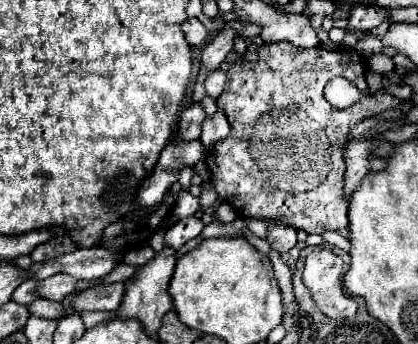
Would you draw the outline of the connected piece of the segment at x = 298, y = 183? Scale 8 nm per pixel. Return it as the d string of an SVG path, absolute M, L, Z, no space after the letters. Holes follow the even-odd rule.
M278 42L278 44L262 44L258 48L258 60L256 62L248 62L244 60L244 64L232 64L226 72L228 76L228 82L224 86L224 92L222 96L218 98L218 108L222 108L228 116L228 122L230 122L230 134L222 140L218 140L214 144L214 148L208 152L208 168L212 172L212 186L216 188L216 192L220 194L220 200L224 200L224 196L230 196L230 204L238 210L238 214L246 216L246 218L260 218L260 220L280 220L288 226L294 226L294 228L302 228L306 230L308 234L324 234L328 230L336 230L338 234L342 234L344 238L350 238L350 232L348 232L348 200L344 198L344 190L342 190L342 182L344 182L344 148L346 148L346 142L348 142L348 132L352 130L352 126L356 126L358 122L362 122L364 118L372 118L384 110L392 110L392 108L398 108L402 104L402 100L398 100L396 96L388 94L384 88L378 90L376 94L370 92L368 88L368 82L366 82L366 58L356 52L356 50L348 50L348 48L338 48L338 50L327 51L321 47L314 47L310 49L298 48L290 42ZM334 76L344 76L346 80L350 80L358 92L360 92L360 100L356 104L352 104L350 108L346 110L336 110L328 104L328 100L324 98L324 86L330 78Z

